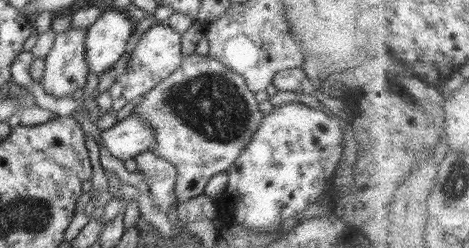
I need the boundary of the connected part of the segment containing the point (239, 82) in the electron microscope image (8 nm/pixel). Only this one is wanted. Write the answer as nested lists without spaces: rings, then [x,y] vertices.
[[[196,52],[183,56],[181,65],[145,93],[132,114],[145,118],[155,130],[156,142],[149,150],[175,165],[178,204],[204,195],[209,179],[234,165],[264,118],[241,75]]]

